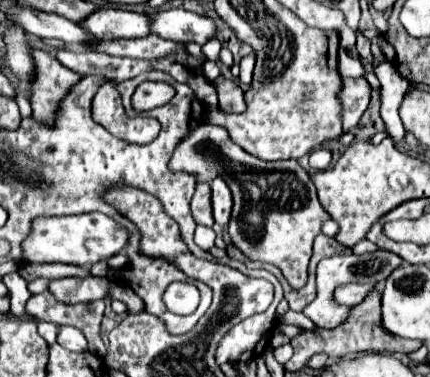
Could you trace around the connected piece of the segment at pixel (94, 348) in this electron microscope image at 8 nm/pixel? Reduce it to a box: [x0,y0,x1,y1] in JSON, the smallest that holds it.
[27,293,107,358]

